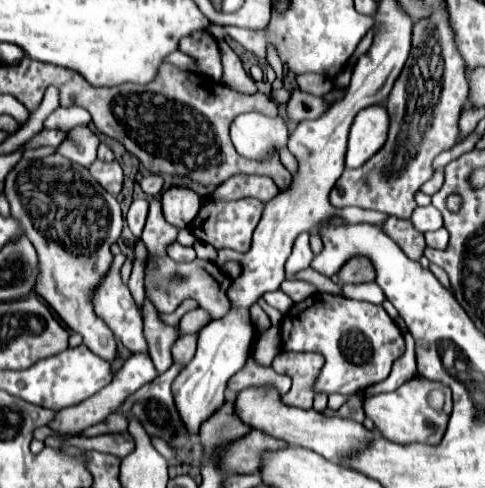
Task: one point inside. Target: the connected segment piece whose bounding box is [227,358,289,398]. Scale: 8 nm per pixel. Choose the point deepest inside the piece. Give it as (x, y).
(252, 375)

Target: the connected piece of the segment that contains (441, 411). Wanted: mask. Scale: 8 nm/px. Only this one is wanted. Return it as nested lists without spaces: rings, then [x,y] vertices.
[[[415,376],[393,392],[365,398],[365,414],[375,422],[375,430],[395,444],[431,444],[437,446],[445,434],[445,418],[451,416],[451,392],[441,382]]]

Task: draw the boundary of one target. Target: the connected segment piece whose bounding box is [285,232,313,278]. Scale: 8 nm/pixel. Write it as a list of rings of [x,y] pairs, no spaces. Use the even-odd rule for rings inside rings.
[[[299,234],[295,238],[295,244],[293,244],[293,254],[289,256],[287,264],[285,264],[285,272],[287,272],[287,278],[295,276],[299,270],[305,270],[309,268],[313,260],[313,250],[309,246],[309,234]]]

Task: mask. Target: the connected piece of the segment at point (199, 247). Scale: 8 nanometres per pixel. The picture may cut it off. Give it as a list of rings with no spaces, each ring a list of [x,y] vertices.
[[[195,242],[193,244],[195,252],[197,252],[197,258],[203,258],[203,260],[211,260],[211,262],[217,262],[217,250],[209,244],[203,244],[203,242]]]

